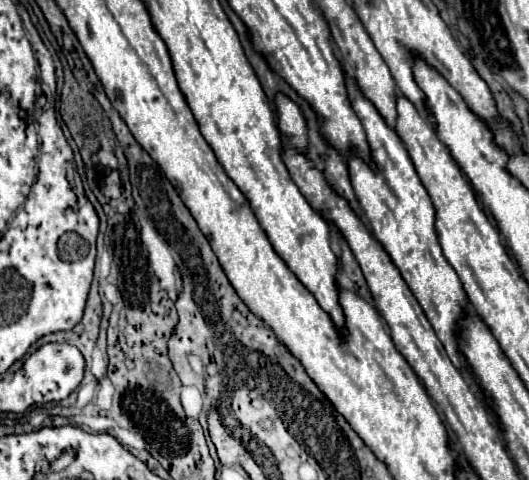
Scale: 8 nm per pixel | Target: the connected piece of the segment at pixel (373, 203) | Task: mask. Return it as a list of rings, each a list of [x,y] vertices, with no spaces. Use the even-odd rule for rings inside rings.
[[[345,74],[345,86],[349,92],[349,102],[365,128],[367,144],[371,148],[371,162],[373,162],[371,166],[353,152],[349,152],[347,156],[349,178],[355,196],[359,200],[359,206],[375,238],[385,246],[395,266],[401,270],[401,276],[405,278],[407,286],[413,290],[413,296],[419,300],[421,308],[425,310],[425,316],[429,318],[451,362],[461,370],[465,368],[465,358],[457,354],[457,342],[453,342],[453,326],[457,326],[457,314],[461,314],[461,306],[465,306],[465,310],[469,306],[457,272],[451,268],[451,264],[441,252],[435,234],[435,210],[431,198],[427,190],[421,186],[421,180],[417,178],[417,172],[405,150],[405,144],[397,138],[395,130],[387,126],[385,118],[381,118],[373,102],[365,98],[357,80]]]

